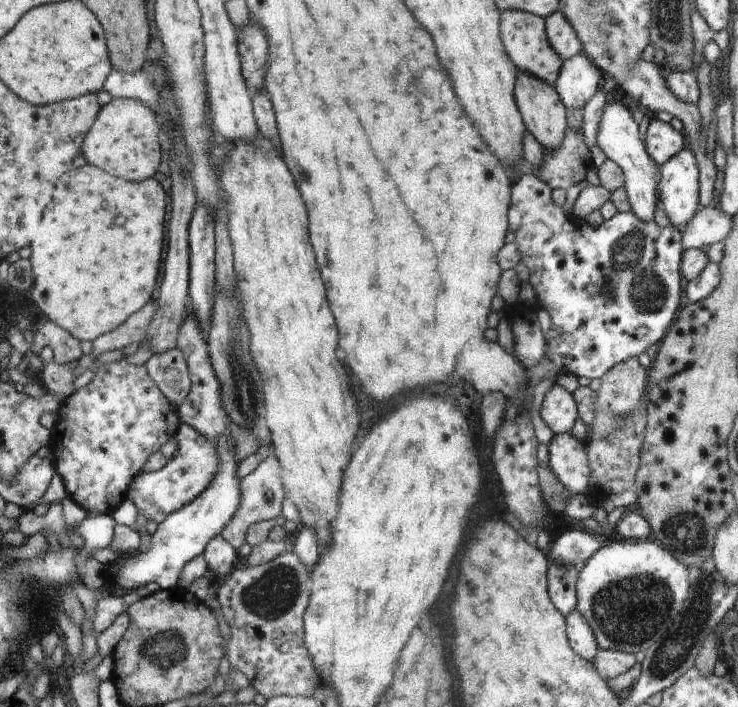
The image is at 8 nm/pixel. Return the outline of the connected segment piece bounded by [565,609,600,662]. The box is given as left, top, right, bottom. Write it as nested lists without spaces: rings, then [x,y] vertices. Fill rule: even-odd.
[[[577,609],[566,615],[565,620],[568,624],[569,644],[573,652],[592,662],[597,657],[600,646],[597,645],[597,638],[594,637],[588,622]]]

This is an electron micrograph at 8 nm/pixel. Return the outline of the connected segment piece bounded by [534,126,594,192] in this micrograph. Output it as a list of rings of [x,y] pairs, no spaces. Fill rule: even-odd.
[[[567,126],[562,144],[544,149],[542,165],[535,168],[534,174],[550,189],[565,192],[585,180],[593,167],[591,150],[586,147],[583,135]]]

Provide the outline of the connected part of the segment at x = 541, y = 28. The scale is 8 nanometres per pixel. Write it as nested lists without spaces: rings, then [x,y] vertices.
[[[505,11],[501,14],[500,36],[501,42],[506,44],[505,52],[510,52],[509,58],[514,60],[514,65],[518,64],[518,70],[529,73],[547,84],[557,83],[564,66],[564,58],[549,44],[544,19],[523,11]]]

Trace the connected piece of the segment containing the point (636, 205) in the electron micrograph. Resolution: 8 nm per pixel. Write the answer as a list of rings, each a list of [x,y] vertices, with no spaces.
[[[608,102],[599,124],[597,146],[623,171],[623,188],[631,205],[631,212],[642,221],[652,221],[656,210],[656,190],[659,190],[656,188],[659,170],[656,170],[656,164],[650,160],[650,156],[646,154],[647,149],[638,138],[638,124],[632,120],[632,114],[622,102]]]

